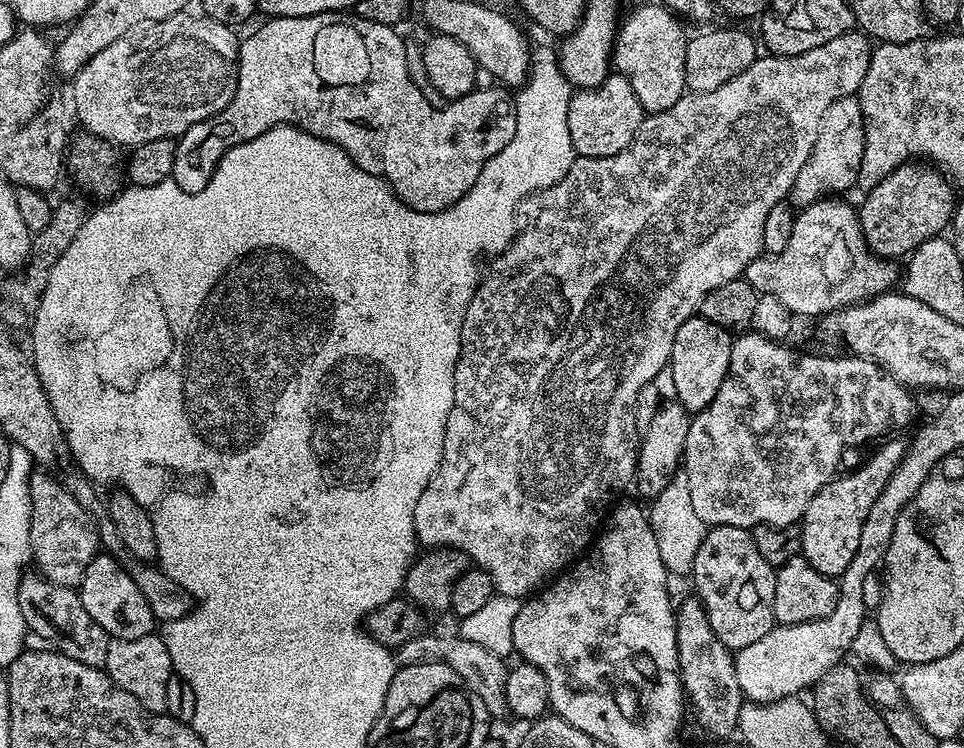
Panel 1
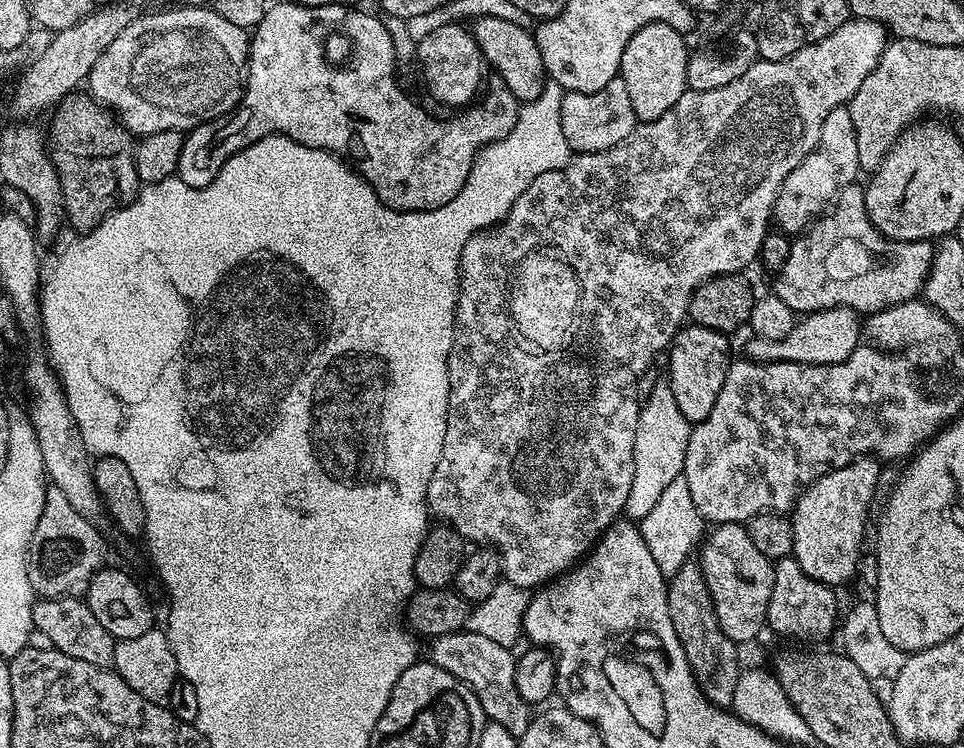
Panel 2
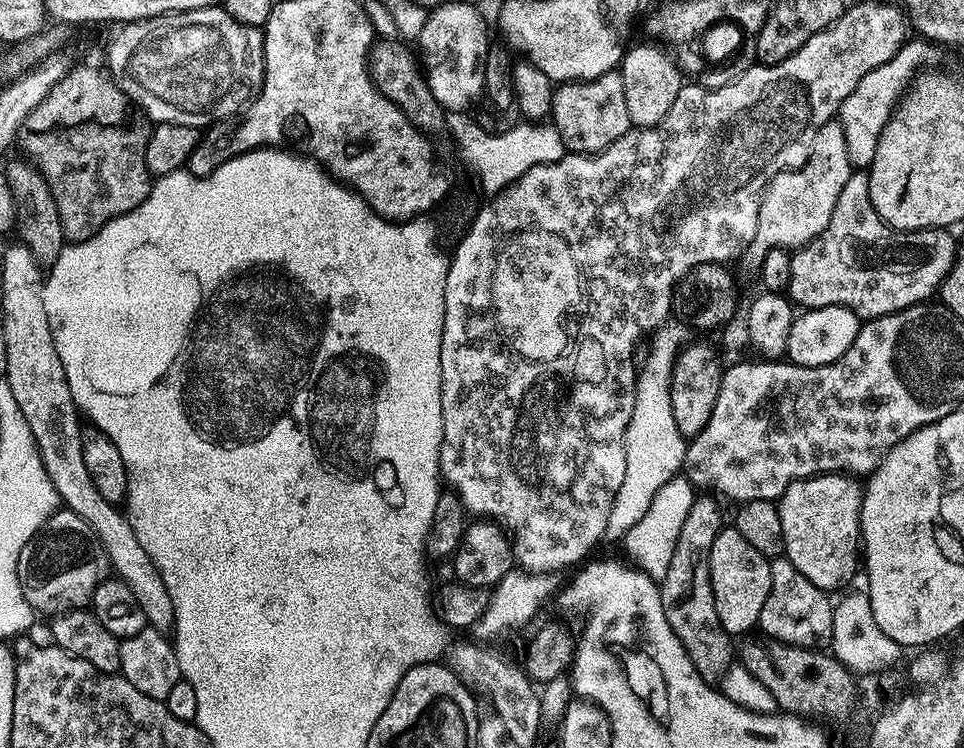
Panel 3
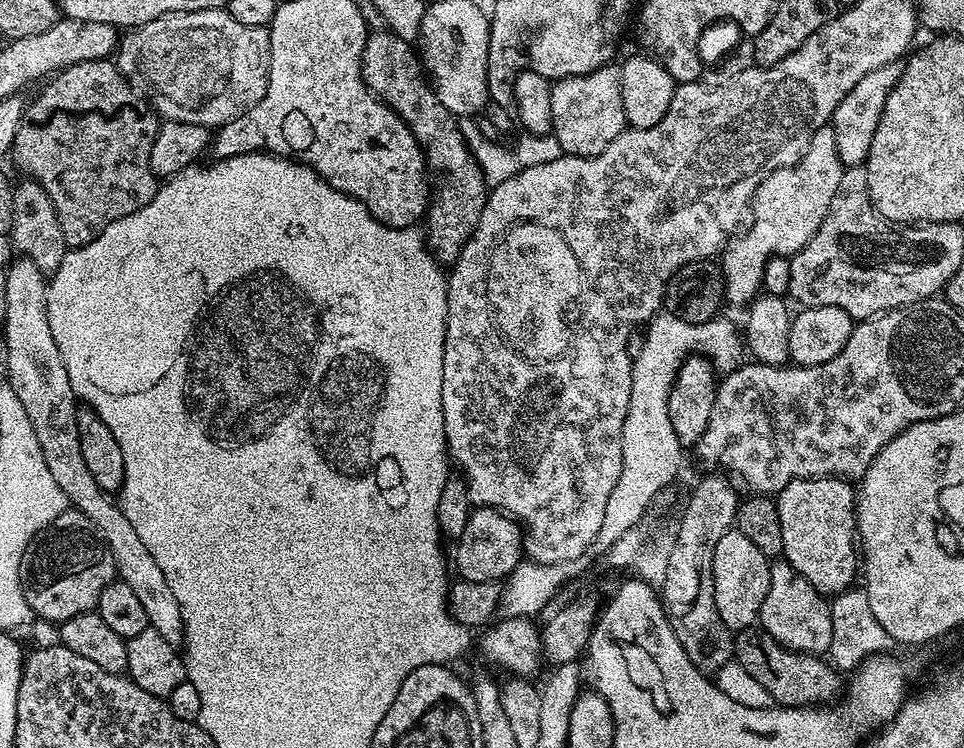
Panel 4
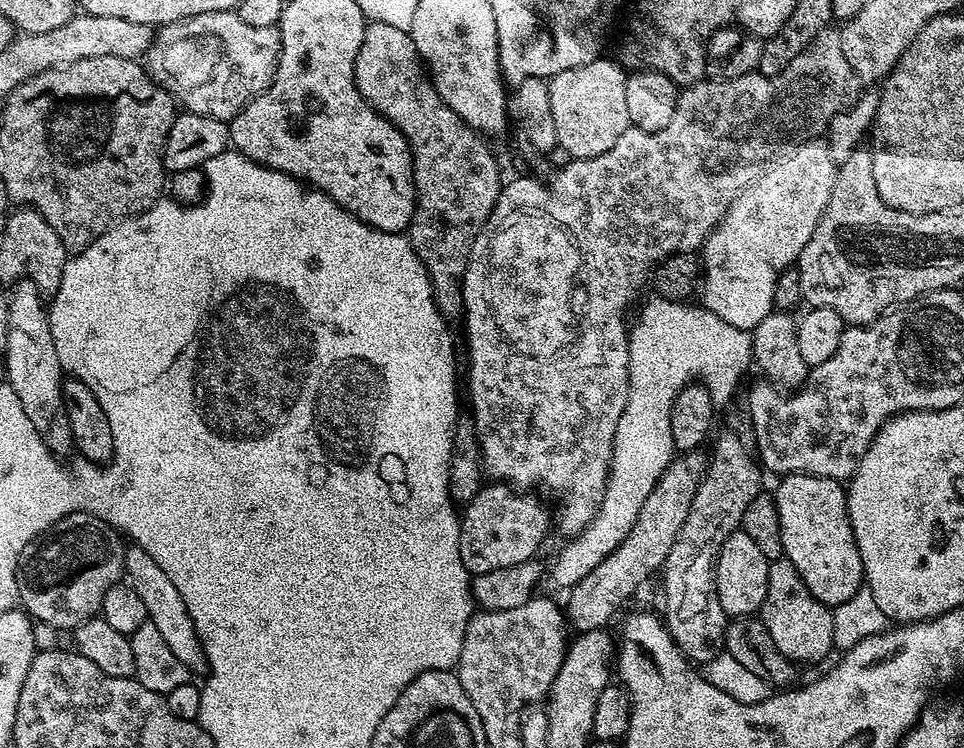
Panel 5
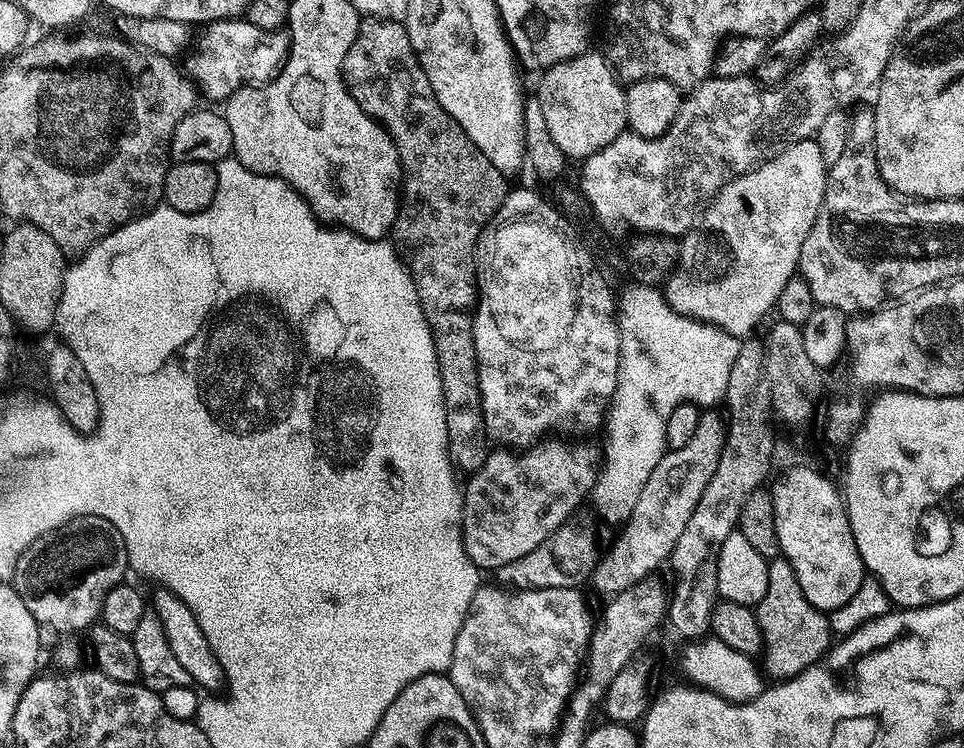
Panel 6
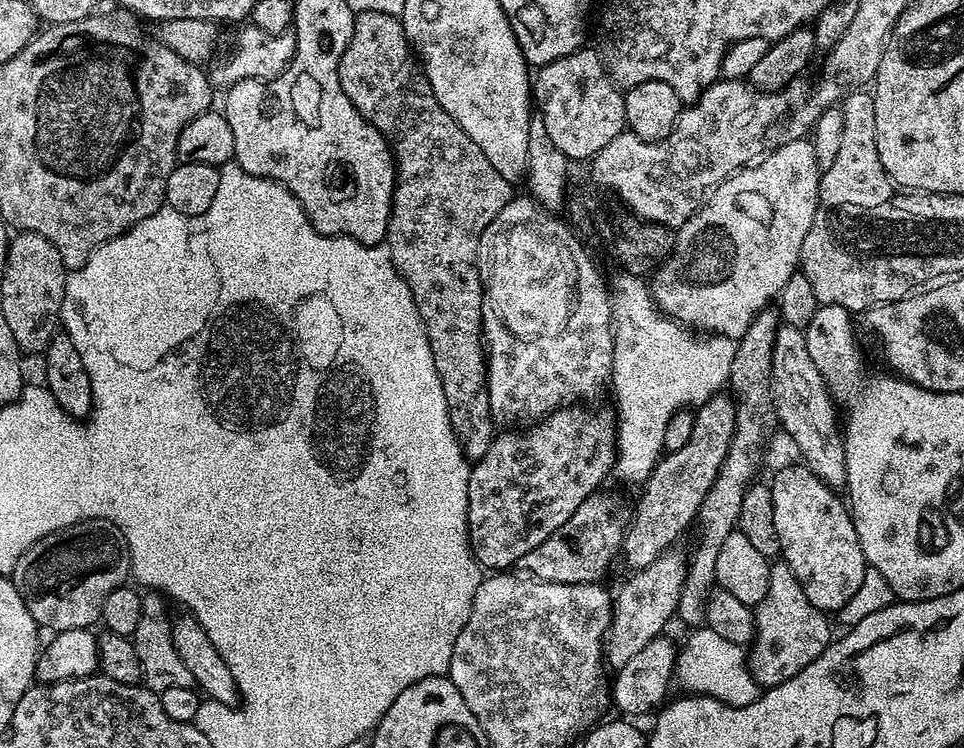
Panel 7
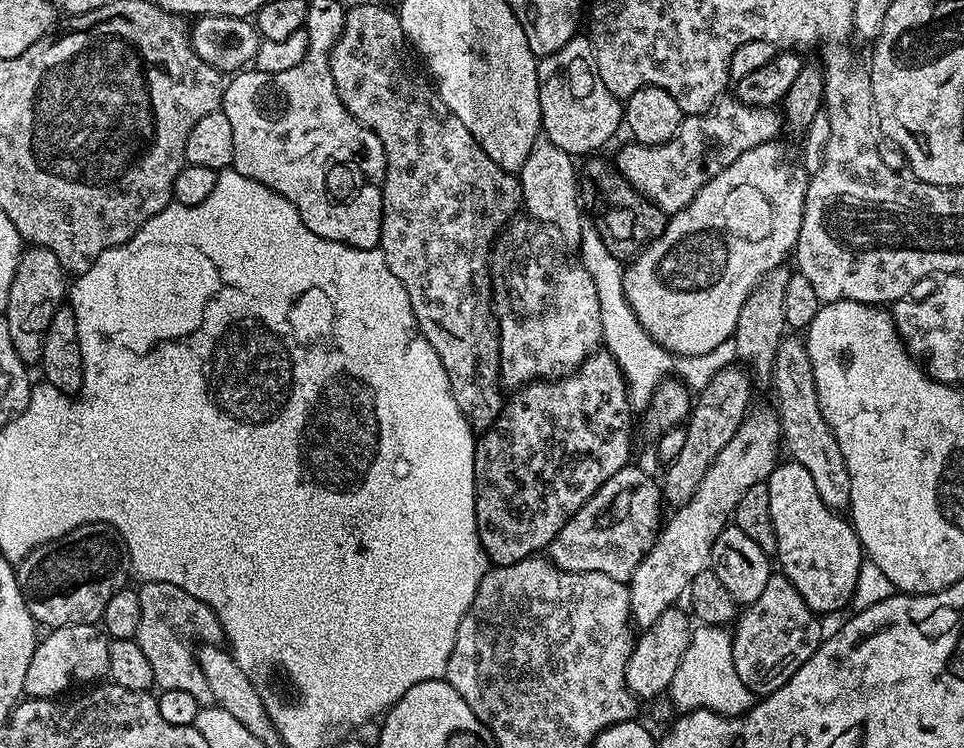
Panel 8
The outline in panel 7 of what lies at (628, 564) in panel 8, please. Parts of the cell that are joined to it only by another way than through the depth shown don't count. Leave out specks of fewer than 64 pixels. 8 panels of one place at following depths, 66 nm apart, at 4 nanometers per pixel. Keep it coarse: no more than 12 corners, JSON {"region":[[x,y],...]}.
{"region":[[586,498],[519,567],[531,579],[594,584],[621,555],[626,520]]}

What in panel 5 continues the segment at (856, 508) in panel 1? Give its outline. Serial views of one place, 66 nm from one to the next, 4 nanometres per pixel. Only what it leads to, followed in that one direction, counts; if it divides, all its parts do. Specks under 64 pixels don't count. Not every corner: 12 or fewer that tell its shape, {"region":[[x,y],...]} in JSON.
{"region":[[841,481],[774,489],[783,559],[818,602],[848,601],[864,567]]}

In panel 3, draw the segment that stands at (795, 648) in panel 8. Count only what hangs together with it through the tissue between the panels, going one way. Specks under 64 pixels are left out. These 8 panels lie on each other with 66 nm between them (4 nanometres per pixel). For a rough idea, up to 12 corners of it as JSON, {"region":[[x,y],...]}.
{"region":[[794,562],[770,566],[758,625],[767,639],[819,649],[834,600]]}

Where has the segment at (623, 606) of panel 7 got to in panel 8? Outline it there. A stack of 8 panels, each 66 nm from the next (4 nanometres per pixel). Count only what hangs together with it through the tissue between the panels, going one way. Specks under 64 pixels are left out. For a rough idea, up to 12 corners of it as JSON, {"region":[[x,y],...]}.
{"region":[[749,411],[627,581],[643,630],[709,567],[750,486],[782,456],[779,412]]}

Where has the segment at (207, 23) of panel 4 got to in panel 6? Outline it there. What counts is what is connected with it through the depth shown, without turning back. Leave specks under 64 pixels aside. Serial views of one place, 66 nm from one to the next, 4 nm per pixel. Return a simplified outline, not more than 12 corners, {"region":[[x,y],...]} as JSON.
{"region":[[244,18],[201,32],[184,70],[203,97],[228,101],[275,79],[287,31]]}

